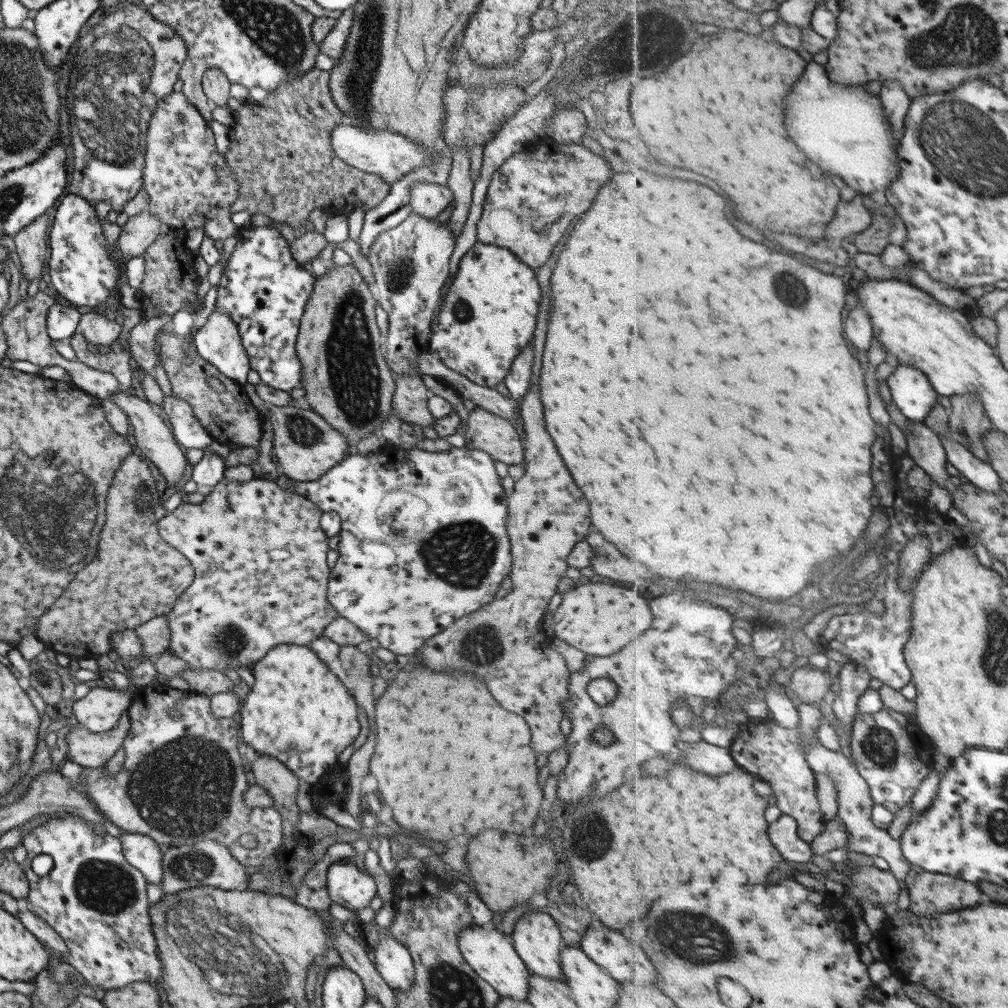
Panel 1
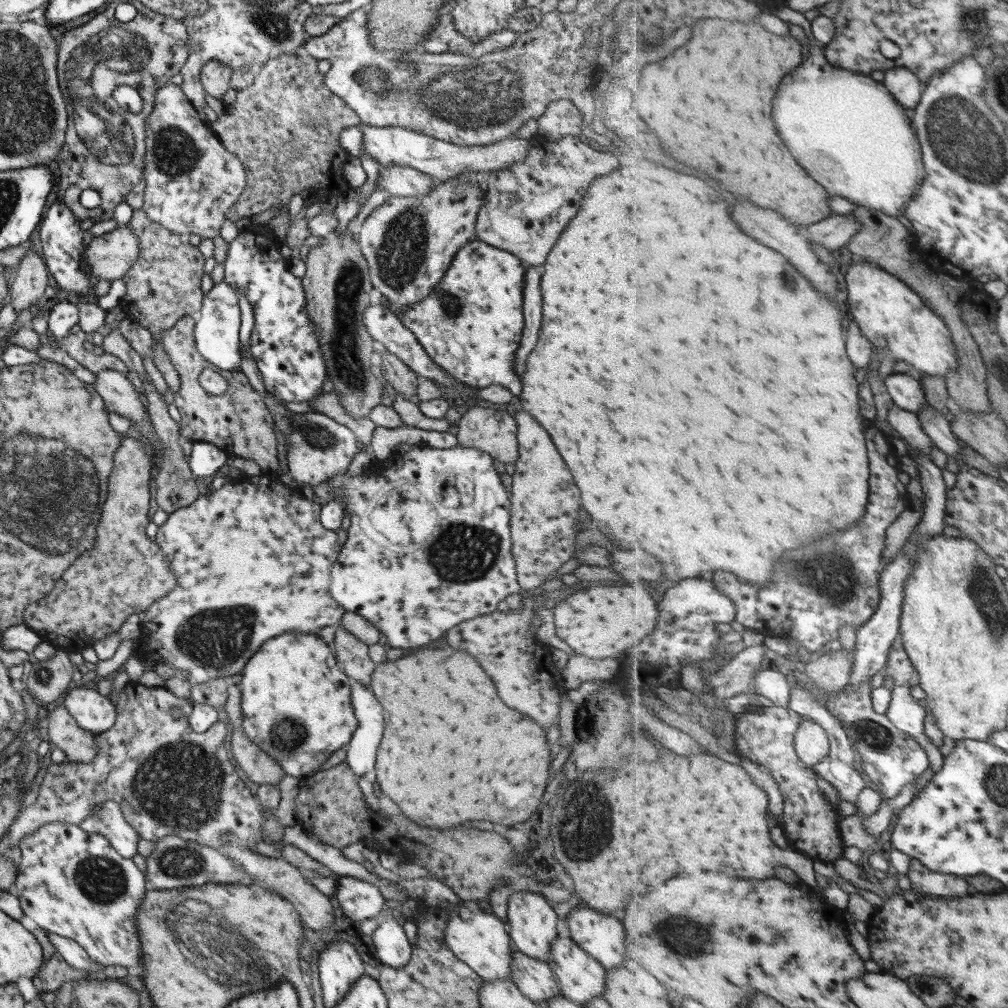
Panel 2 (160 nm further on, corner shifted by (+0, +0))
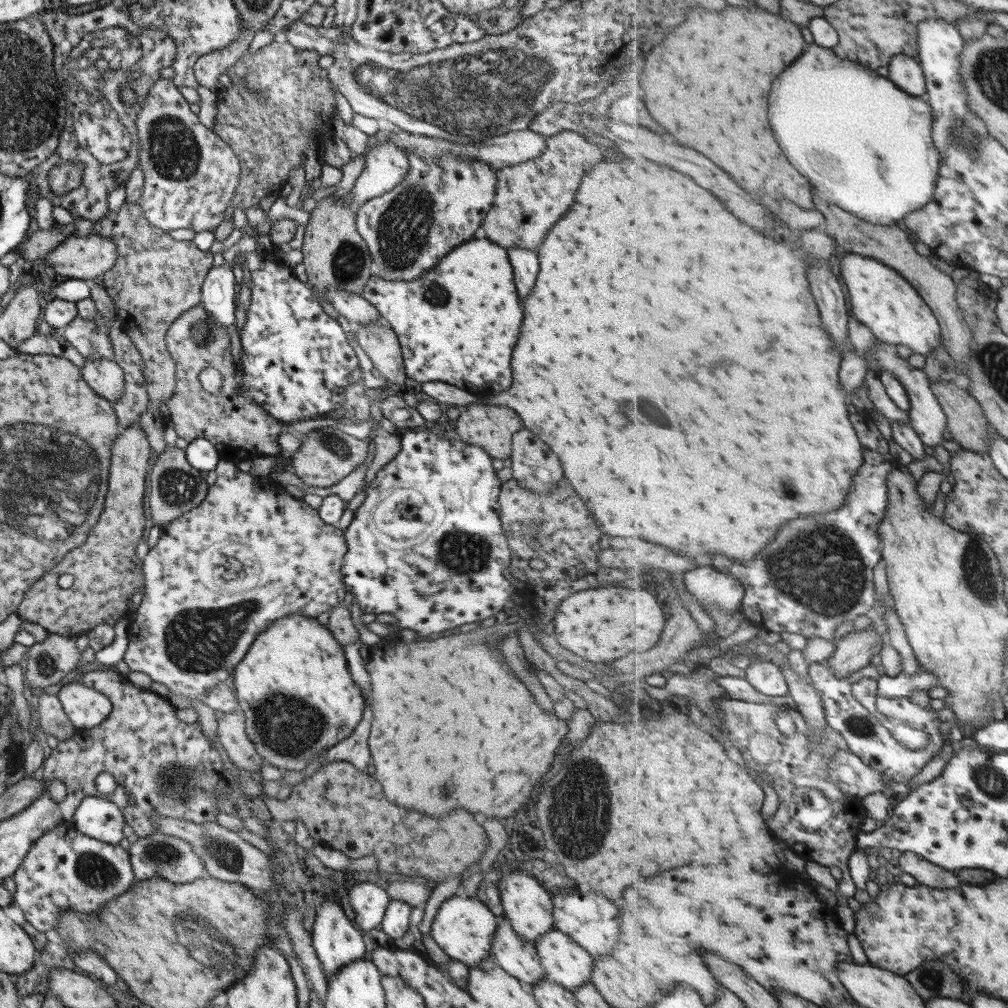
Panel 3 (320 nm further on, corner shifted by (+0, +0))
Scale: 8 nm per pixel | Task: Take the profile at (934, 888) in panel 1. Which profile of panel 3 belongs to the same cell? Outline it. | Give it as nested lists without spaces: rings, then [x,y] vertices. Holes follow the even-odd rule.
[[[914,852],[902,853],[898,864],[904,872],[913,876],[918,884],[940,889],[952,889],[962,882],[952,871],[923,858]]]

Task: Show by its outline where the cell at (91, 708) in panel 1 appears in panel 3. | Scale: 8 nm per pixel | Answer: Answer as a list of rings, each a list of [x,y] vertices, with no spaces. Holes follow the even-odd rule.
[[[79,682],[64,685],[56,697],[66,717],[78,730],[98,725],[111,710],[107,697]]]

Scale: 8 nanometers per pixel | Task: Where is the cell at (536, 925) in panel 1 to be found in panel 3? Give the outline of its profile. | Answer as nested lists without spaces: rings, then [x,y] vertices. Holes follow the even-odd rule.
[[[519,870],[504,874],[496,882],[498,897],[502,906],[503,916],[510,922],[510,927],[527,942],[533,944],[534,940],[549,929],[554,928],[552,919],[552,902],[549,893],[537,882],[535,877]]]

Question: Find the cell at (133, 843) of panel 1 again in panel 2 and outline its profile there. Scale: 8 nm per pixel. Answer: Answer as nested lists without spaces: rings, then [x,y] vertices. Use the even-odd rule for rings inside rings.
[[[112,800],[100,804],[98,809],[89,813],[79,823],[79,829],[85,832],[103,835],[107,842],[123,858],[131,859],[136,854],[139,835],[123,820],[119,805]]]

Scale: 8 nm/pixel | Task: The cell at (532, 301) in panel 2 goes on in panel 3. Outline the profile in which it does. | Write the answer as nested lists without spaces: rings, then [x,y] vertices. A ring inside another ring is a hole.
[[[521,247],[507,248],[507,256],[509,256],[509,264],[513,268],[513,284],[517,288],[519,300],[523,302],[525,292],[529,292],[529,286],[533,286],[535,274],[537,274],[537,258],[535,252]]]

